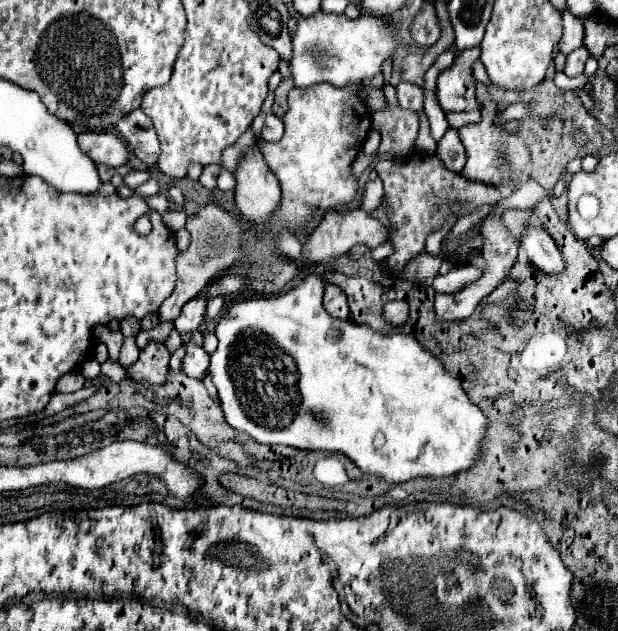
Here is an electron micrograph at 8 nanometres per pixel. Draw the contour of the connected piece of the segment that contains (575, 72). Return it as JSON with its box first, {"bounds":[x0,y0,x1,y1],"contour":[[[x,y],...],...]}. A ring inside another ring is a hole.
{"bounds":[564,48,588,78],"contour":[[[576,48],[576,50],[572,50],[570,54],[568,54],[568,60],[566,60],[566,68],[564,68],[564,72],[570,76],[570,78],[574,78],[574,76],[580,76],[582,72],[584,72],[584,64],[586,64],[586,60],[588,60],[588,50],[586,48]]]}

